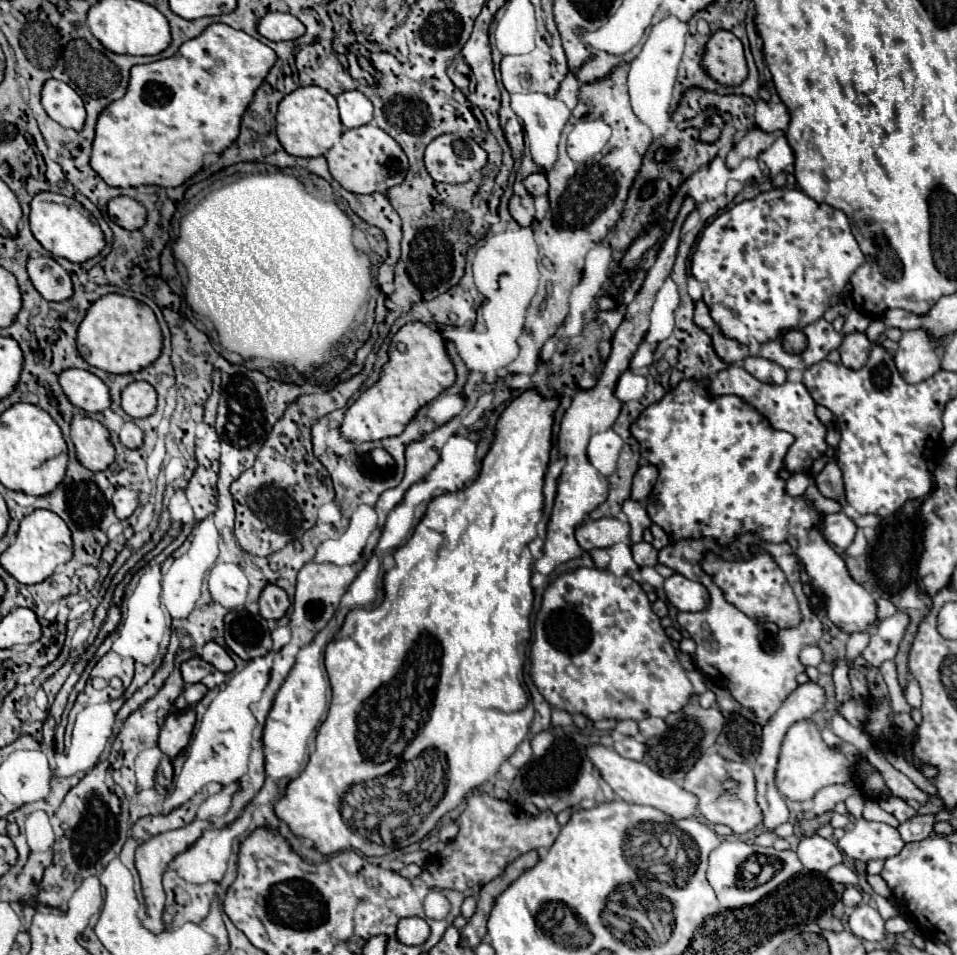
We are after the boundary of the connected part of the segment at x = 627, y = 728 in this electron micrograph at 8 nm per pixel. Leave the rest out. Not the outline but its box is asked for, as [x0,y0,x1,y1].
[614,720,638,736]

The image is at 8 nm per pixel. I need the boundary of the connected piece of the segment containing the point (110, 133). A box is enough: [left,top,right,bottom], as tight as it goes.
[90,24,276,188]

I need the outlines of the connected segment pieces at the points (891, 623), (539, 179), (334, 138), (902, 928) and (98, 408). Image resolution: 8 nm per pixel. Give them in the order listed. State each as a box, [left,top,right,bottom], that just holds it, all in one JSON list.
[[862,610,910,666],[524,172,548,196],[276,86,344,158],[886,916,910,934],[60,370,110,412]]

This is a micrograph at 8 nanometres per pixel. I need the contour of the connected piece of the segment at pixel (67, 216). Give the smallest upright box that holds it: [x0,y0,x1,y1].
[30,192,106,264]

